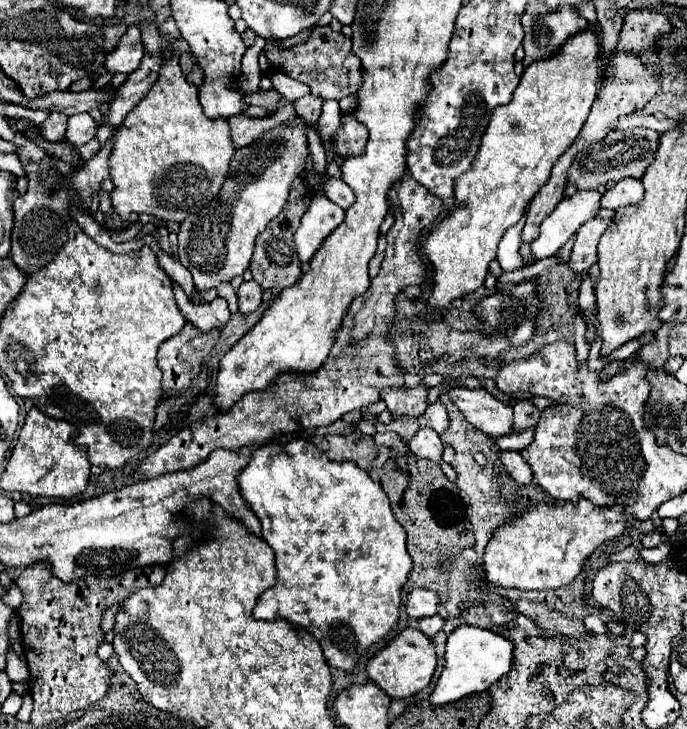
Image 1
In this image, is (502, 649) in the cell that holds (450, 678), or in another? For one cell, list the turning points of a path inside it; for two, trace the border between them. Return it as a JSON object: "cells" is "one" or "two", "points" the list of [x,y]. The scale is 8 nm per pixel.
{"cells":"one","points":[[475,657]]}

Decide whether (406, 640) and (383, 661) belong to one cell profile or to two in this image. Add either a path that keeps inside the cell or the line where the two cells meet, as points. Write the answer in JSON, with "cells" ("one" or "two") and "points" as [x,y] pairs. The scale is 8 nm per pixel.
{"cells":"one","points":[[393,649]]}

